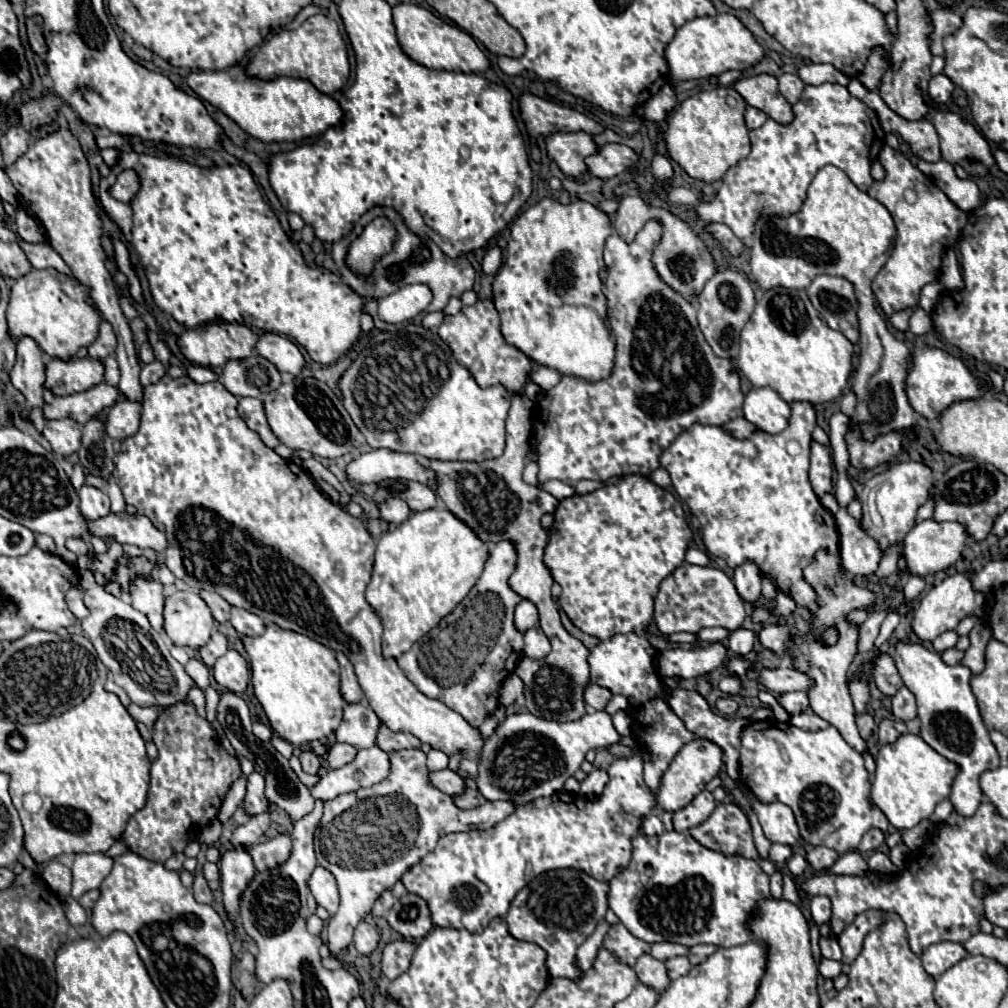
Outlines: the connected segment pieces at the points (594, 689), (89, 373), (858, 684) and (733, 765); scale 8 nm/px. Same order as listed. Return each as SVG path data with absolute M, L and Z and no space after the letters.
M589 684L587 690L585 690L585 702L595 708L595 710L605 710L607 702L611 700L611 692L603 686L597 686L597 684Z
M71 356L69 360L53 358L47 364L45 388L49 388L57 396L75 394L103 382L105 380L103 374L105 374L103 362L89 356L87 358Z
M855 676L849 684L849 692L853 698L853 706L855 706L855 714L863 714L865 706L869 702L869 686L865 680L861 680L859 676Z
M675 688L671 692L667 692L667 704L671 706L671 710L675 710L675 714L679 718L683 718L687 730L691 730L697 738L707 738L711 742L715 742L717 746L723 748L725 752L725 766L727 766L727 774L733 780L739 780L739 736L743 726L749 722L747 718L725 718L725 716L717 716L709 704L705 702L705 698L697 692L689 692L683 688Z

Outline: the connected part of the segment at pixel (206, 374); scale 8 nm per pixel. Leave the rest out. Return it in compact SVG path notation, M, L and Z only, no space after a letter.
M197 364L191 365L187 369L188 376L195 382L199 384L204 384L207 382L213 382L217 380L217 375L215 372Z

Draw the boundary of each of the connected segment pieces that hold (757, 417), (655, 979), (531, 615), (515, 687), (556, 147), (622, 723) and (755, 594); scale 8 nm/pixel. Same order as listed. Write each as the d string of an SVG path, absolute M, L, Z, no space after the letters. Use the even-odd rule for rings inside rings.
M753 388L743 400L743 418L757 430L767 434L779 434L787 428L791 408L771 388Z
M641 954L639 956L639 962L635 962L633 970L637 972L637 978L643 984L653 986L657 992L663 992L669 986L665 964L661 960L651 958L651 954Z
M521 600L515 608L515 626L519 632L527 632L539 624L539 610L531 600Z
M509 674L501 686L501 704L503 706L511 706L515 702L515 698L523 692L523 682L517 674Z
M557 132L547 138L547 152L565 176L579 178L587 172L585 158L595 154L595 150L599 150L597 144L585 132Z
M627 710L615 712L615 714L613 714L613 724L615 724L615 728L617 728L617 732L619 732L621 736L631 736L631 734L633 734L633 730L631 730L631 718L629 718Z
M745 562L739 568L735 568L733 584L735 584L741 600L745 600L749 604L759 602L759 598L761 598L761 578L763 578L763 574L753 562Z

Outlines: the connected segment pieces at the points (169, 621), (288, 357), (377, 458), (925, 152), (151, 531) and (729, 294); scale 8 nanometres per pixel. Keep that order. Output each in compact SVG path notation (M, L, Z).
M175 592L165 598L165 632L173 644L201 648L213 624L211 610L197 592Z
M273 332L261 334L255 350L257 350L257 354L261 354L269 362L273 362L279 372L289 372L289 374L297 376L305 366L305 358L303 358L299 346L295 342L291 342L289 338L273 334Z
M387 448L371 450L359 456L347 466L347 474L355 486L361 482L381 482L387 478L423 482L429 488L437 486L435 472L427 468L417 454L405 454Z
M851 78L847 84L847 90L851 96L859 98L863 104L871 106L885 132L897 132L905 142L909 142L913 154L925 162L939 162L941 152L939 152L939 136L935 126L927 120L905 120L897 116L881 98L875 90L867 90L857 78Z
M107 514L99 518L99 538L115 540L119 544L133 544L143 550L151 548L155 552L163 552L167 548L165 534L159 532L147 516L141 514Z
M729 268L723 272L717 272L705 284L701 294L697 296L697 304L699 304L699 308L697 308L699 328L705 336L705 340L709 342L709 346L713 348L713 352L721 358L735 360L739 354L739 334L755 308L755 294L753 294L749 278L745 274L741 274L737 270L729 270Z

